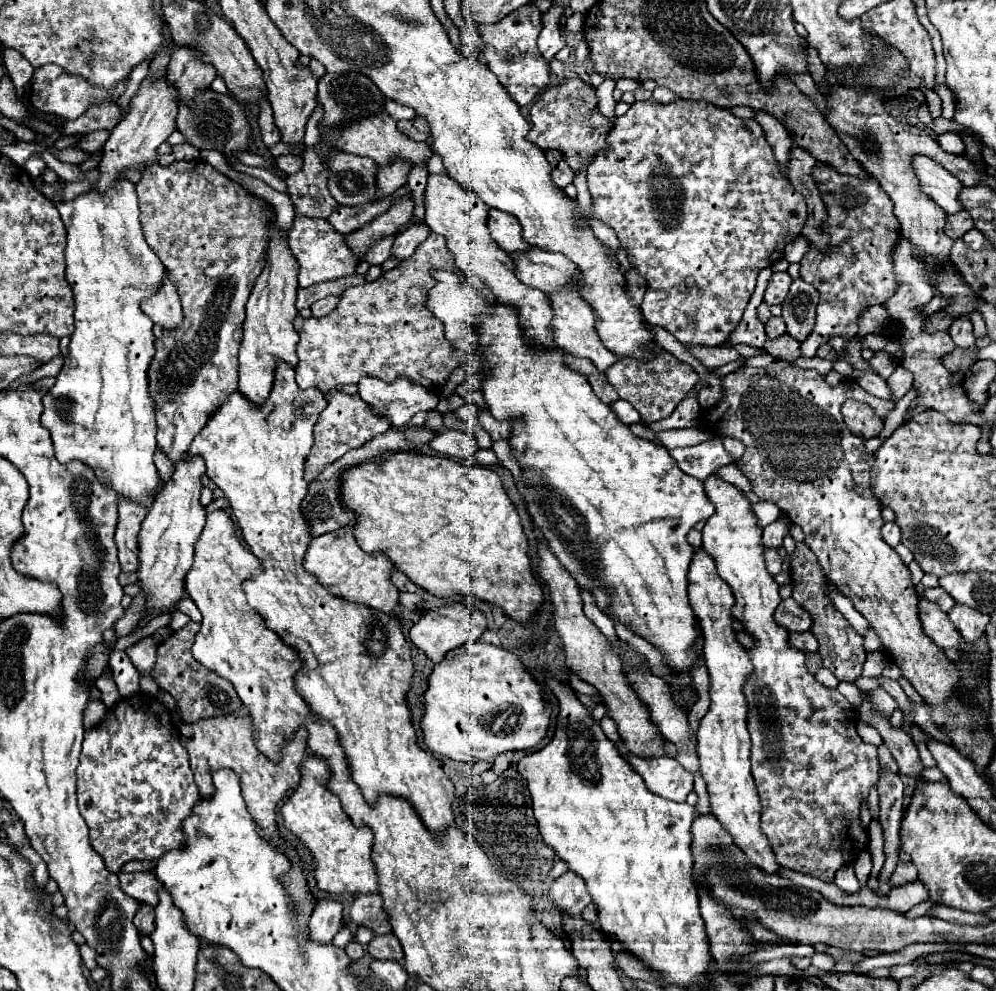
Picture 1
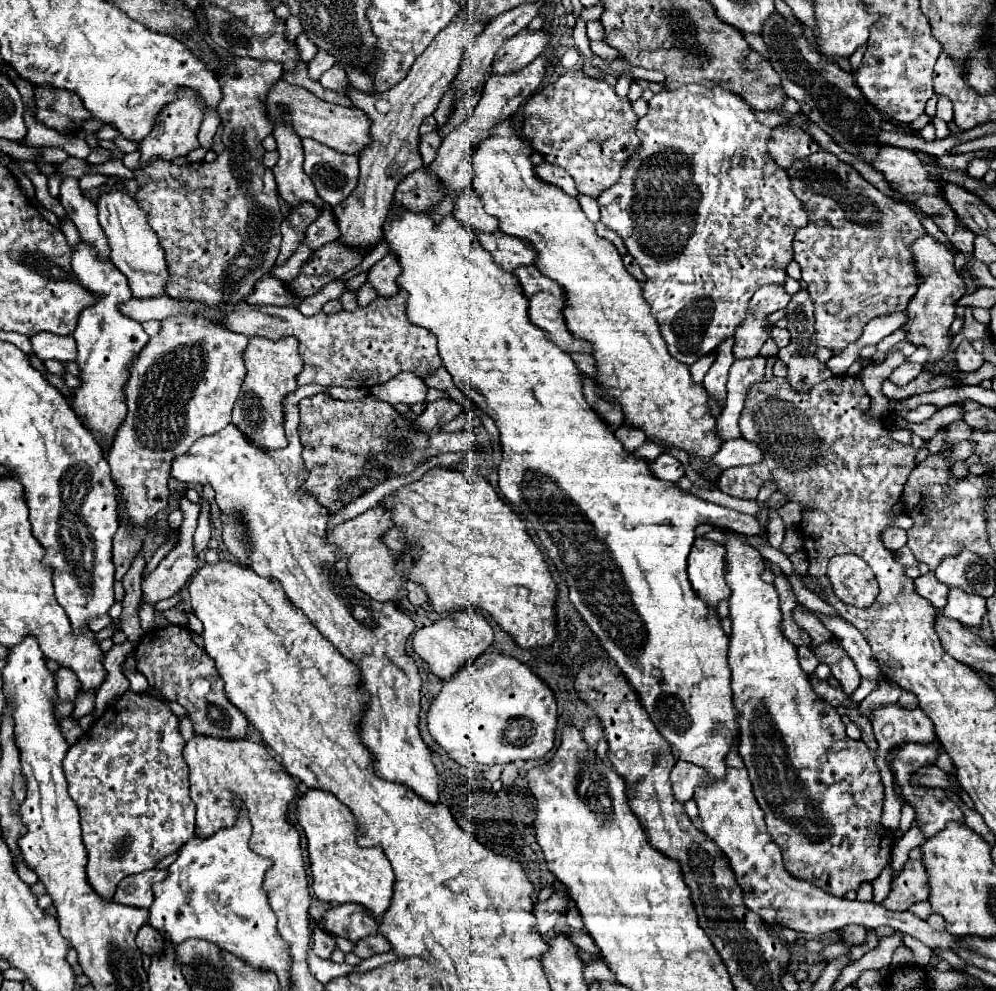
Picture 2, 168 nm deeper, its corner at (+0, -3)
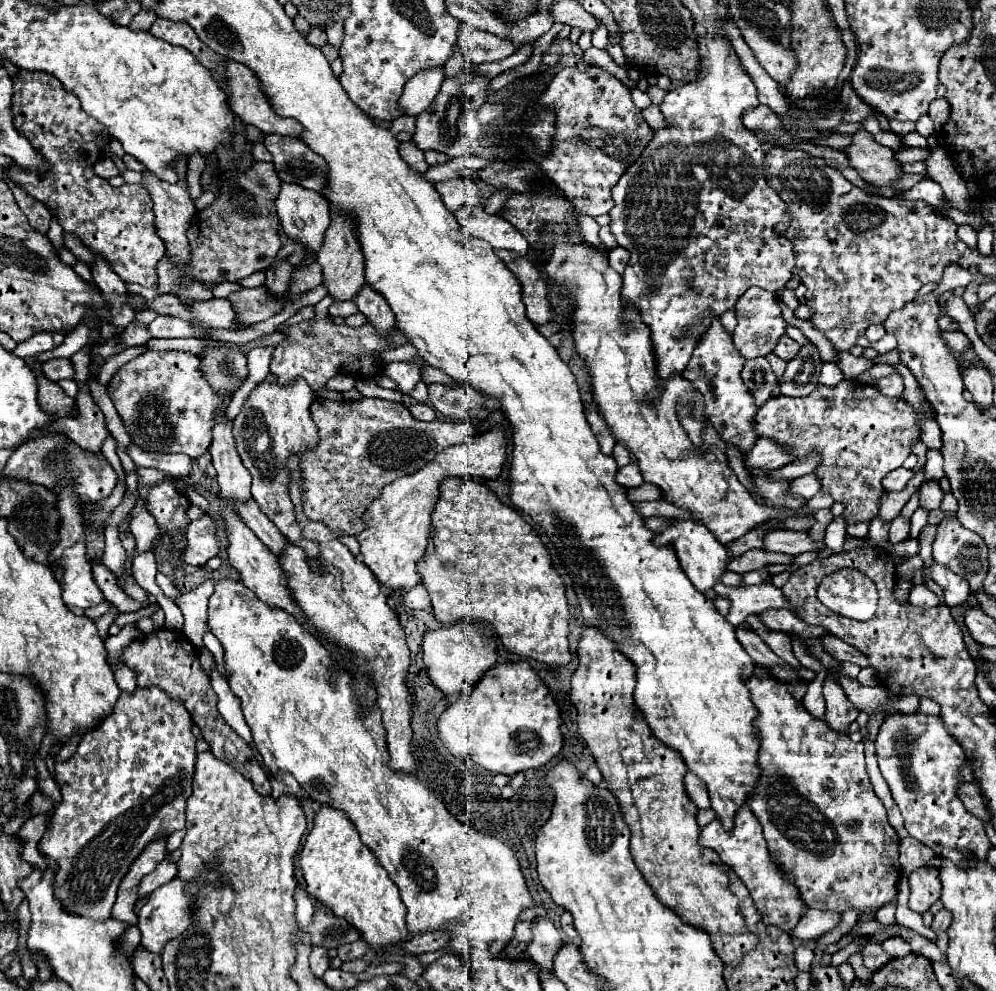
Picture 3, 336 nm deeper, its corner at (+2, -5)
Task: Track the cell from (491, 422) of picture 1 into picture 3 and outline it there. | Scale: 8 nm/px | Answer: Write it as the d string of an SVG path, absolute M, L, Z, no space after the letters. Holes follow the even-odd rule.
M414 404L414 406L410 406L410 412L418 420L434 420L436 418L436 412L428 404Z

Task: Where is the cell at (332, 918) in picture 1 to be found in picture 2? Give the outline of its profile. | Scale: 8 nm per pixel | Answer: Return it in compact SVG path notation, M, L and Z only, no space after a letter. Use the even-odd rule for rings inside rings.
M314 926L312 928L312 940L314 940L314 952L316 952L316 956L320 956L320 958L330 958L330 954L332 954L332 950L336 948L336 940L334 940L334 936L332 934L326 934L320 926Z

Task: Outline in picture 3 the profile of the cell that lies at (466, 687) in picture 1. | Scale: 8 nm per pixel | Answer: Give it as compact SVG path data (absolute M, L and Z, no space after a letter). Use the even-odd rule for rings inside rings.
M506 662L490 668L490 672L486 672L472 690L462 692L458 702L450 704L438 720L440 738L456 758L470 758L482 768L506 776L514 776L530 768L540 768L558 756L564 746L560 726L560 708L528 662Z

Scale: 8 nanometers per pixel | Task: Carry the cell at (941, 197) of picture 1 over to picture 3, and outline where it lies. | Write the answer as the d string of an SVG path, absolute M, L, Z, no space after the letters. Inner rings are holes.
M862 128L852 134L852 142L844 150L844 154L850 166L866 182L890 186L892 180L904 176L900 164L894 160L894 152L886 146L876 144L874 138Z

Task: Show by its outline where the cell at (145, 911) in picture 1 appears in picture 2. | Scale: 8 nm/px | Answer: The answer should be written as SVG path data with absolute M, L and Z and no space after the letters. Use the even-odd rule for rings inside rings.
M148 922L138 930L138 936L136 936L136 944L140 948L142 954L154 954L154 952L160 952L162 946L164 946L164 936L158 934L158 930L154 930Z

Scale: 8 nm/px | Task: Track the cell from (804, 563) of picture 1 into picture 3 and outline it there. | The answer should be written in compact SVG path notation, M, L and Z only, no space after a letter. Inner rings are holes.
M830 676L824 680L824 700L826 700L826 714L824 722L840 734L848 734L850 724L856 720L858 710L852 706L852 702L846 698L844 690L836 680Z

